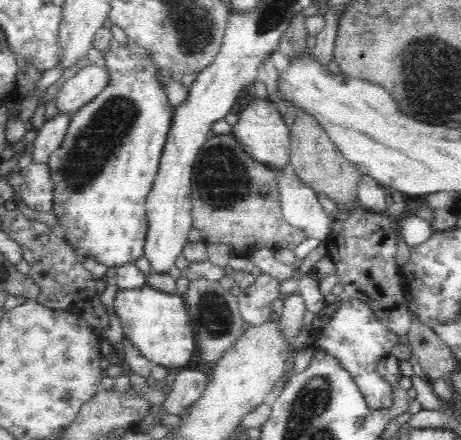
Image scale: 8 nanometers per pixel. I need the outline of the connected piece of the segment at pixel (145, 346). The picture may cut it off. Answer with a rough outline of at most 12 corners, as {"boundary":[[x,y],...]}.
{"boundary":[[118,291],[124,334],[150,363],[186,369],[195,333],[180,295]]}

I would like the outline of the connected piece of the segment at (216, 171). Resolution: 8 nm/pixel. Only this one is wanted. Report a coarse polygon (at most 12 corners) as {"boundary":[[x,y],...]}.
{"boundary":[[231,132],[192,166],[192,228],[234,252],[293,250],[276,171]]}

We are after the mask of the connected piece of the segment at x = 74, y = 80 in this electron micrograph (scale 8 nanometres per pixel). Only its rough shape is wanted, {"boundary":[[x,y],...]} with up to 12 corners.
{"boundary":[[88,62],[57,92],[75,113],[108,84],[106,65]]}

